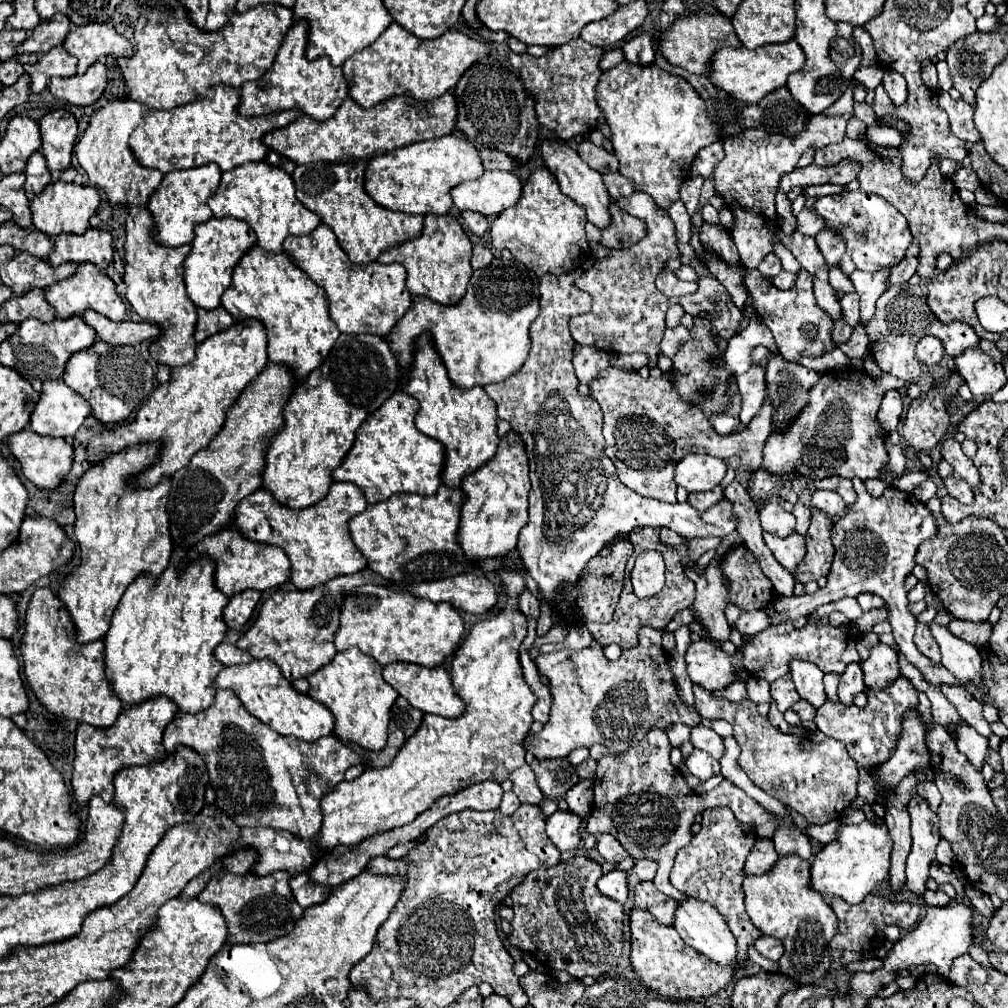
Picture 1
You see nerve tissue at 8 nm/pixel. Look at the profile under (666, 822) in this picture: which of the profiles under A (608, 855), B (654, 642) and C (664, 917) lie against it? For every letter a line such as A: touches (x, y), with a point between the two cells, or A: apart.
A: touches (617, 840)
B: touches (645, 735)
C: touches (662, 892)

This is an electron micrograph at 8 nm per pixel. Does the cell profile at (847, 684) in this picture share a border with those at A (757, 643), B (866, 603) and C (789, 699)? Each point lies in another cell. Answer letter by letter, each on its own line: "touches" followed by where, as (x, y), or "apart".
A: touches (848, 664)
B: apart
C: apart

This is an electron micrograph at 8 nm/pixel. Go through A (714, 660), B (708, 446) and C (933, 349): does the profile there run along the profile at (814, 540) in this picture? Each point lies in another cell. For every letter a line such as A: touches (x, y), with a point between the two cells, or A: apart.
A: apart
B: apart
C: apart

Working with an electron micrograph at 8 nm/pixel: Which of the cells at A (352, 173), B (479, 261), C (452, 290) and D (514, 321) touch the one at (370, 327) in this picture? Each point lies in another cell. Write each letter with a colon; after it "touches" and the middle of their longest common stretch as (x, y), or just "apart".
A: touches (343, 249)
B: apart
C: touches (405, 273)
D: touches (399, 319)

